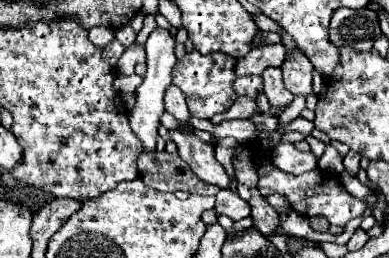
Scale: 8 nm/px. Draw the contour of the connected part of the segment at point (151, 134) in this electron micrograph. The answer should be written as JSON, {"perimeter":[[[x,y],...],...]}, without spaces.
{"perimeter":[[[156,27],[148,37],[144,49],[146,49],[146,65],[148,71],[144,75],[144,81],[136,87],[136,105],[130,111],[130,127],[134,135],[142,143],[142,153],[154,151],[156,149],[156,139],[158,139],[158,125],[160,117],[164,115],[164,91],[168,85],[172,85],[172,69],[176,65],[175,38],[171,36],[169,30]]]}

